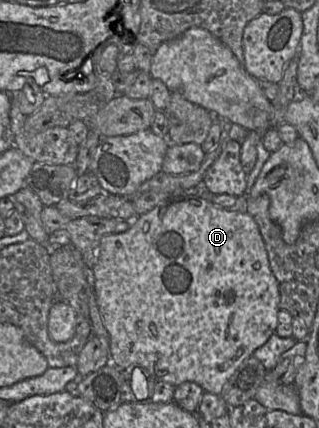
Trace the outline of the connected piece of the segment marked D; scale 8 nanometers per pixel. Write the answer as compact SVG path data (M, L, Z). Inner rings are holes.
M191 193L170 194L151 211L132 220L130 228L125 232L104 235L100 242L98 260L92 271L93 290L110 338L112 364L118 369L137 365L145 368L156 381L167 382L173 386L194 382L205 392L220 395L243 361L269 340L278 325L278 312L281 310L279 283L270 268L265 243L257 223L247 212L225 209Z

